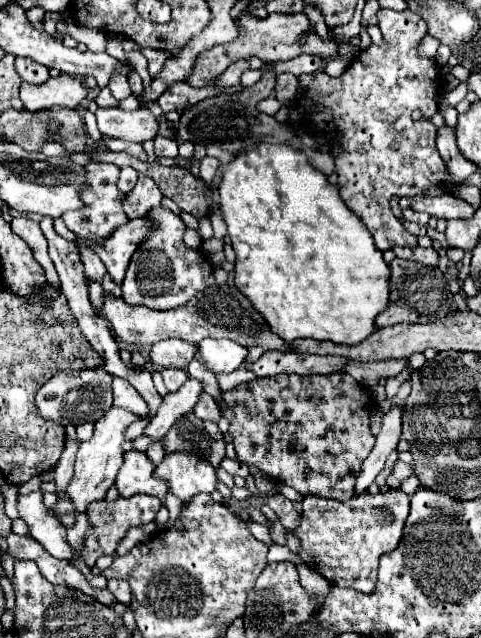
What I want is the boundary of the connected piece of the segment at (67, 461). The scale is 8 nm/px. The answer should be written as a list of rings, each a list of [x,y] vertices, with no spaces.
[[[72,440],[72,442],[66,442],[66,448],[62,452],[62,458],[58,460],[56,468],[54,468],[54,474],[56,474],[56,486],[58,486],[58,492],[60,488],[64,488],[70,480],[72,480],[72,474],[74,474],[74,460],[76,460],[76,452],[78,452],[78,440]]]

